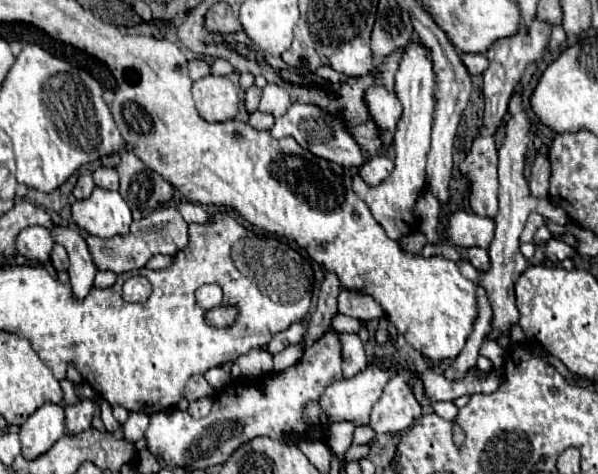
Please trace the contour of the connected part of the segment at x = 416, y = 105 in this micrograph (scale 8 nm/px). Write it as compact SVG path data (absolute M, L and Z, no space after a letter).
M412 39L408 47L402 51L402 59L396 71L396 95L402 101L404 115L398 123L396 137L394 137L394 171L388 179L384 179L376 187L368 187L358 175L352 181L354 193L368 205L374 219L382 225L386 235L394 241L402 239L416 231L416 215L414 205L422 195L426 185L426 155L430 151L430 129L434 121L434 69L428 47L420 43L420 39Z

